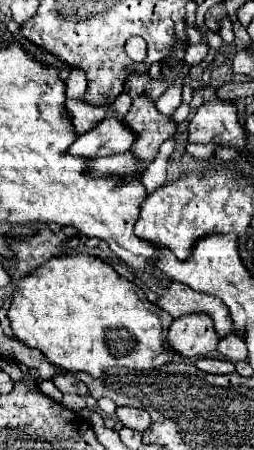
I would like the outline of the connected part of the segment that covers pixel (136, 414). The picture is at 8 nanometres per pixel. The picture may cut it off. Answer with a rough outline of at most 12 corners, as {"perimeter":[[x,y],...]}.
{"perimeter":[[117,408],[117,420],[137,432],[151,426],[149,412]]}

